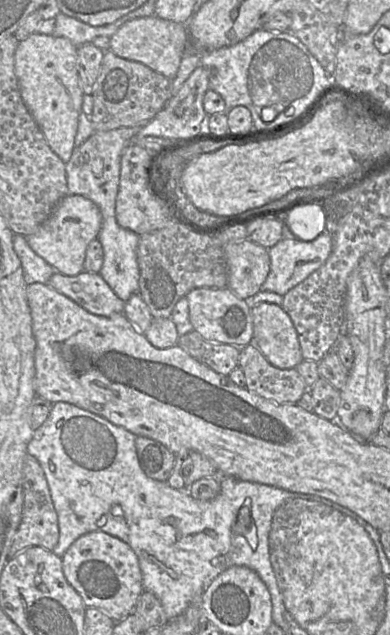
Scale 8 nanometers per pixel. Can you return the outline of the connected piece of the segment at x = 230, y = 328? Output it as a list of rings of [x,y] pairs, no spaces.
[[[228,287],[195,288],[186,296],[189,319],[193,330],[213,343],[231,344],[238,348],[253,343],[253,318],[246,302],[237,297]]]

